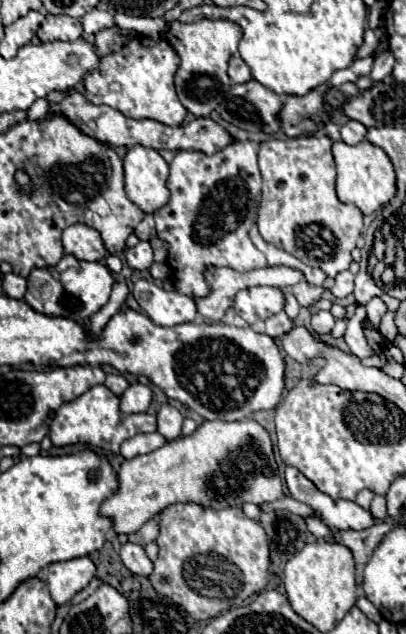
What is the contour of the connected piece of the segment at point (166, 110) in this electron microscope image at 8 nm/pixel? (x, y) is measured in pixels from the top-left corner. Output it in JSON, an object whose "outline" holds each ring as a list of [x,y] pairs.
{"outline":[[[134,38],[122,50],[112,52],[100,60],[100,68],[84,78],[86,98],[92,104],[106,104],[120,110],[128,118],[150,118],[166,126],[180,126],[188,110],[180,104],[174,90],[174,74],[180,58],[166,40],[148,44],[142,38]]]}

